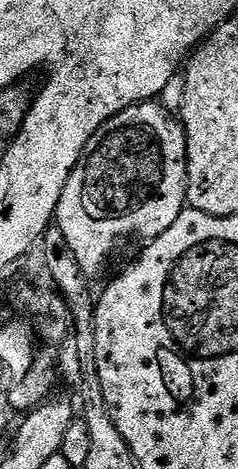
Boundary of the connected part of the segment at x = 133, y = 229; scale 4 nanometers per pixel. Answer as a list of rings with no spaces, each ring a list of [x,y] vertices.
[[[160,102],[136,103],[110,117],[77,158],[55,216],[55,226],[63,233],[67,249],[74,254],[82,273],[93,277],[108,261],[117,242],[128,235],[142,235],[145,241],[152,241],[167,233],[179,213],[186,210],[185,180],[185,128]]]

